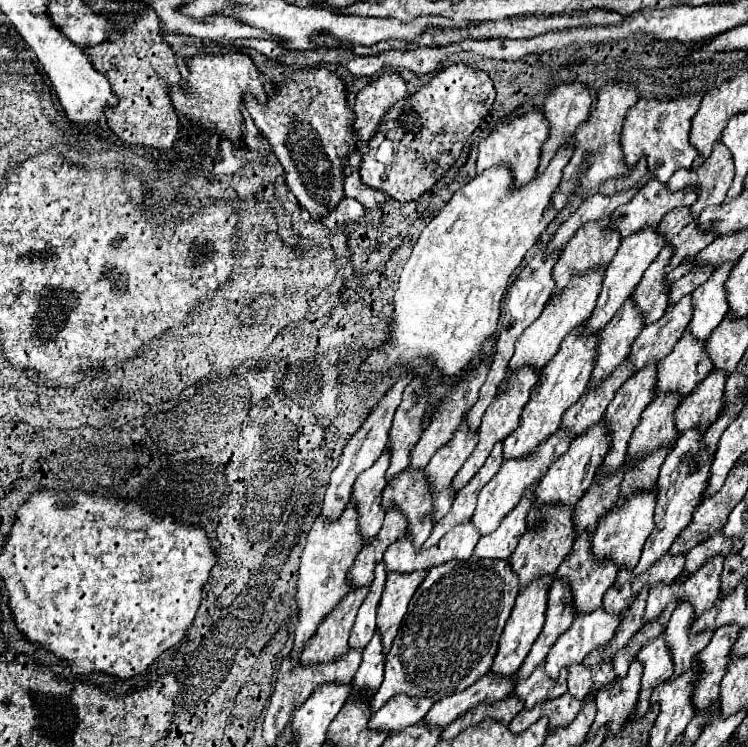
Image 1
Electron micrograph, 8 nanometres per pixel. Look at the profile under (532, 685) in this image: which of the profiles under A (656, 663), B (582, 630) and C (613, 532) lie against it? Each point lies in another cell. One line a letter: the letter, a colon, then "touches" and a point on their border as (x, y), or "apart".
A: apart
B: touches (550, 676)
C: apart

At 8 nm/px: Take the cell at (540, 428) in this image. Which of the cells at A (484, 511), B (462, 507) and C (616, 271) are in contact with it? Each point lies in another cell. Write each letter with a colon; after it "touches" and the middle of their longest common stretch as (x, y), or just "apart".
A: touches (536, 448)
B: touches (501, 452)
C: touches (585, 336)

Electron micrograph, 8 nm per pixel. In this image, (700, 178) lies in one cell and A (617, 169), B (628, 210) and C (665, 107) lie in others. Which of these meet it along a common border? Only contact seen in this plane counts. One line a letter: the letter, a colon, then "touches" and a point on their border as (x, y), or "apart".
A: apart
B: touches (684, 188)
C: touches (675, 171)

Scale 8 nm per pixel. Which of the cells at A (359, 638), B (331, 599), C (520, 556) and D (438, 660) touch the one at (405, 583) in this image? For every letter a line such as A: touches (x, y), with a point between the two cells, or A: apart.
A: touches (378, 602)
B: apart
C: apart
D: touches (404, 614)

